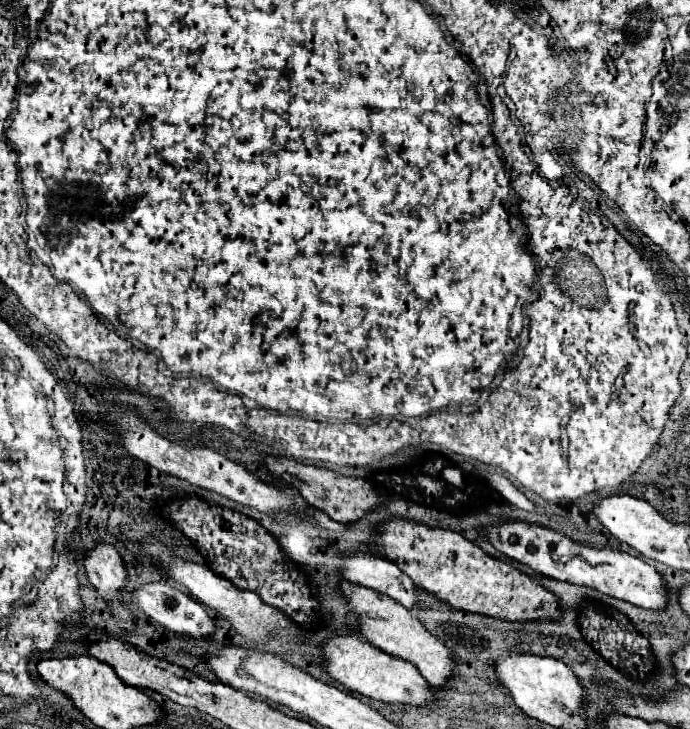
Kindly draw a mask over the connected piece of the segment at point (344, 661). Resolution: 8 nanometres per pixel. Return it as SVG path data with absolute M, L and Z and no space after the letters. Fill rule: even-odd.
M338 636L338 638L330 638L324 646L324 670L342 686L386 702L386 704L410 704L410 706L418 706L418 708L430 708L436 700L436 694L432 690L432 686L420 676L420 672L416 670L414 664L390 656L382 650L378 650L376 646L364 642L358 636Z

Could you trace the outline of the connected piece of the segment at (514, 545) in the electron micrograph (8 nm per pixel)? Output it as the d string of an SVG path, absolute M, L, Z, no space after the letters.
M506 522L492 528L486 528L484 534L494 544L494 548L508 558L526 564L540 576L548 576L560 582L570 582L578 586L594 588L606 596L630 602L644 610L664 610L668 606L668 588L666 580L642 558L630 556L626 552L610 548L590 548L578 542L572 542L564 534L558 534L550 528L542 528L526 522Z

